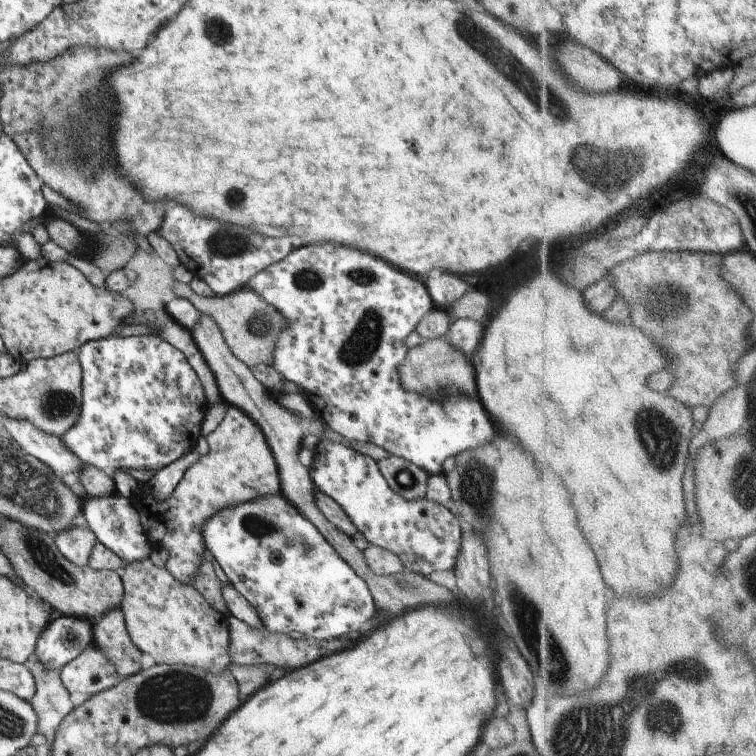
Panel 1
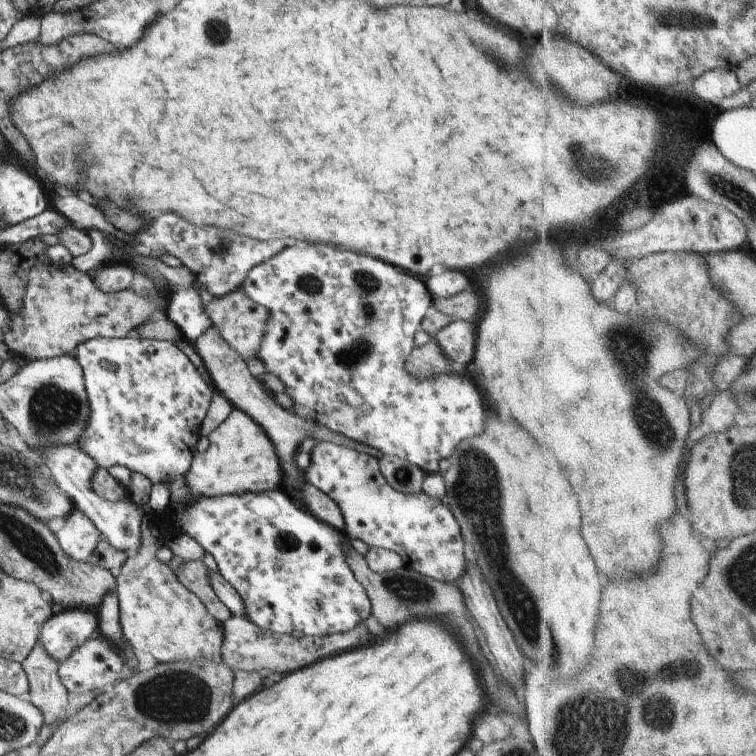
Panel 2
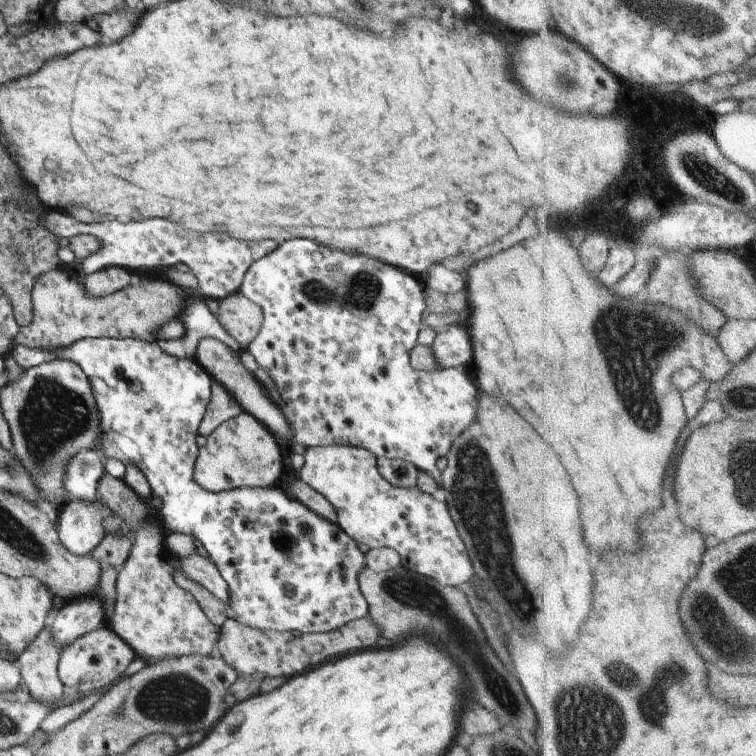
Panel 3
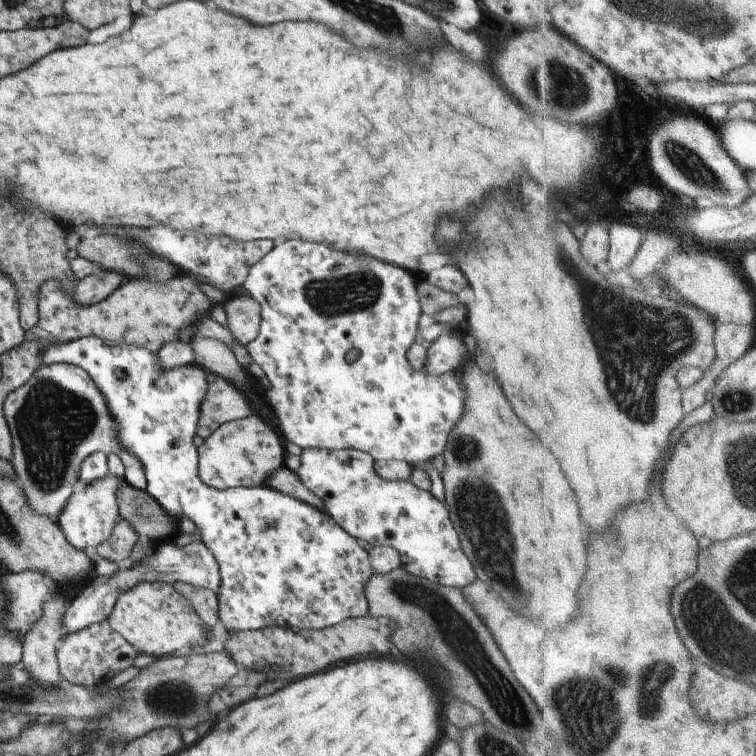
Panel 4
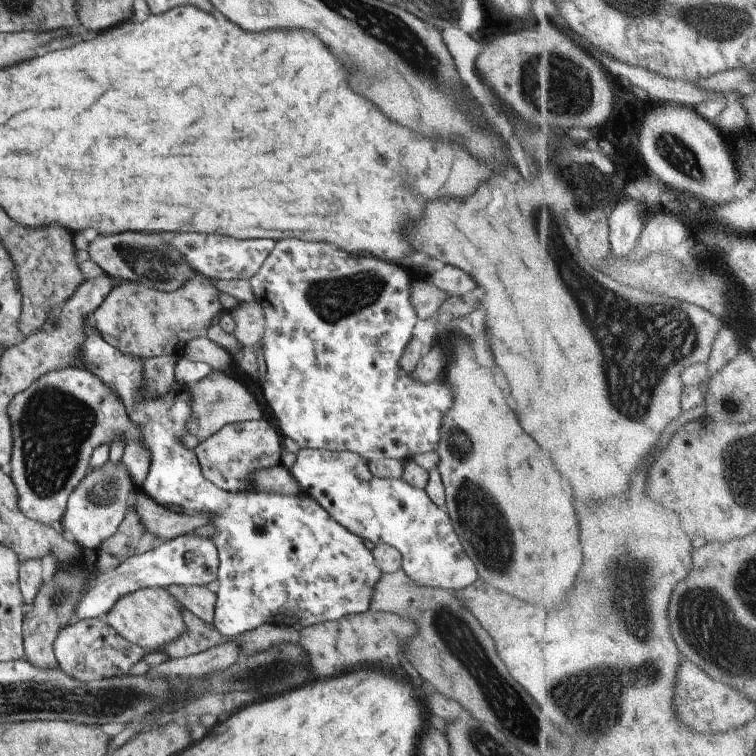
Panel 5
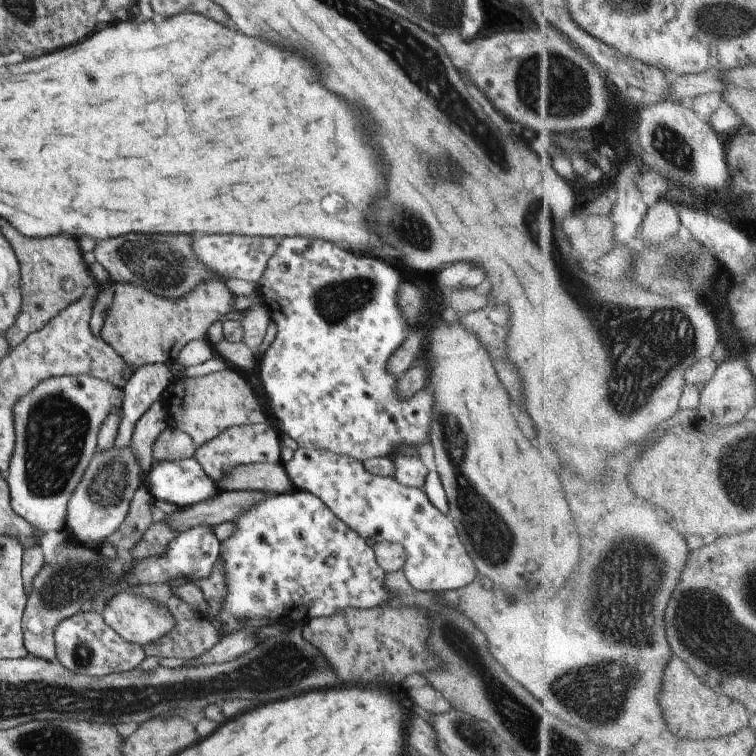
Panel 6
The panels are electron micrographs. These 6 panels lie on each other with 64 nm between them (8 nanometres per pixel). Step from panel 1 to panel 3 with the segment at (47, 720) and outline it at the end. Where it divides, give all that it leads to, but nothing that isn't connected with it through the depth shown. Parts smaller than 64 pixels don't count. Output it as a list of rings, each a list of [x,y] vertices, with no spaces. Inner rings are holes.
[[[45,624],[16,662],[32,700],[52,707],[52,711],[60,706],[60,696],[67,693],[57,671],[59,651]]]

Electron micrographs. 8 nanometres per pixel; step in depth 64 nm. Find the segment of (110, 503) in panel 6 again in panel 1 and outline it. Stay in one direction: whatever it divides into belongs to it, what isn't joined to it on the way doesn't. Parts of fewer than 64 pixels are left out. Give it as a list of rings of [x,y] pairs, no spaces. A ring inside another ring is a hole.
[[[81,521],[69,529],[57,532],[53,538],[59,551],[76,566],[89,564],[89,556],[95,545],[94,531]]]

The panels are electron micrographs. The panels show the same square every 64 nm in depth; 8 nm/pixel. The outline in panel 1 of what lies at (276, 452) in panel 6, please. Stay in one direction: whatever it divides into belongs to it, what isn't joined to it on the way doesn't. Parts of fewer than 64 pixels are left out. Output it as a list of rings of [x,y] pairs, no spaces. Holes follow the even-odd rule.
[[[229,405],[227,413],[215,431],[201,438],[201,444],[205,448],[198,460],[193,462],[185,471],[184,476],[176,485],[174,492],[164,501],[159,503],[152,495],[150,484],[148,488],[141,488],[133,496],[135,509],[141,518],[147,539],[153,547],[161,547],[168,550],[170,555],[165,567],[172,576],[181,583],[191,586],[191,580],[195,579],[195,572],[203,563],[202,553],[206,549],[201,533],[203,524],[215,514],[222,511],[224,507],[231,507],[245,503],[263,496],[275,495],[281,492],[281,484],[277,464],[272,454],[270,445],[267,443],[264,433],[254,420],[244,411]]]

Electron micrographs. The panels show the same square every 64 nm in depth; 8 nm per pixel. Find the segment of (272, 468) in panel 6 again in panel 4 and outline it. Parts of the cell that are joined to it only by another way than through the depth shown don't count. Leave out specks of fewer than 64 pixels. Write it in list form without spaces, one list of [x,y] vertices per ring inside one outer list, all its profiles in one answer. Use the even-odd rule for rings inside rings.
[[[282,466],[278,468],[277,471],[274,471],[273,474],[265,480],[264,485],[271,489],[276,489],[285,495],[293,496],[295,499],[311,504],[325,512],[323,502],[320,498],[312,491],[309,491],[298,478],[298,475],[286,466]]]

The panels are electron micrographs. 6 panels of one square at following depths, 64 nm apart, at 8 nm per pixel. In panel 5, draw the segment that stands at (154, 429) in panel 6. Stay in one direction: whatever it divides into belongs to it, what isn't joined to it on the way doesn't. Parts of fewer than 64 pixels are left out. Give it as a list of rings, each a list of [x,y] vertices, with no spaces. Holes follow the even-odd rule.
[[[68,367],[65,369],[57,369],[56,371],[47,372],[42,375],[38,380],[35,380],[27,389],[24,389],[21,393],[18,393],[8,405],[8,416],[11,420],[11,431],[13,438],[13,451],[11,454],[10,461],[10,472],[8,476],[12,479],[14,486],[17,490],[17,505],[19,509],[30,519],[36,522],[51,526],[62,532],[63,526],[61,525],[61,518],[64,516],[64,511],[67,507],[68,497],[75,491],[75,488],[82,482],[82,479],[86,476],[89,468],[89,462],[91,461],[92,453],[95,451],[96,447],[101,444],[108,443],[110,446],[113,445],[114,441],[117,441],[117,436],[125,436],[125,453],[123,454],[123,462],[130,471],[131,479],[135,482],[135,486],[142,490],[143,482],[145,481],[147,472],[149,471],[149,466],[151,463],[151,452],[146,448],[141,446],[141,440],[137,437],[141,436],[141,432],[138,427],[133,426],[133,422],[129,419],[127,415],[127,410],[125,406],[121,403],[121,398],[117,395],[116,391],[113,391],[105,382],[102,382],[94,373],[90,371],[80,369],[78,367]]]

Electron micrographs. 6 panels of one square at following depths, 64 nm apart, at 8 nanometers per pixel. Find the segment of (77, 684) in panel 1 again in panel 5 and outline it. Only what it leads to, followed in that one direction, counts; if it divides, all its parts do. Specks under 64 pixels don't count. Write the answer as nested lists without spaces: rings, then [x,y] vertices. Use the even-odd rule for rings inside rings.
[[[104,618],[72,619],[58,631],[54,643],[59,667],[72,678],[84,681],[125,675],[136,662],[150,652],[120,636]]]

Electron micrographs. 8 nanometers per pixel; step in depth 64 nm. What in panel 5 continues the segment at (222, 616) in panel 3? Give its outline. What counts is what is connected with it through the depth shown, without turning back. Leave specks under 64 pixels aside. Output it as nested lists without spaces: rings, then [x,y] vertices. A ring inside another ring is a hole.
[[[170,585],[165,588],[175,600],[198,618],[212,623],[215,617],[217,596],[202,585]]]

